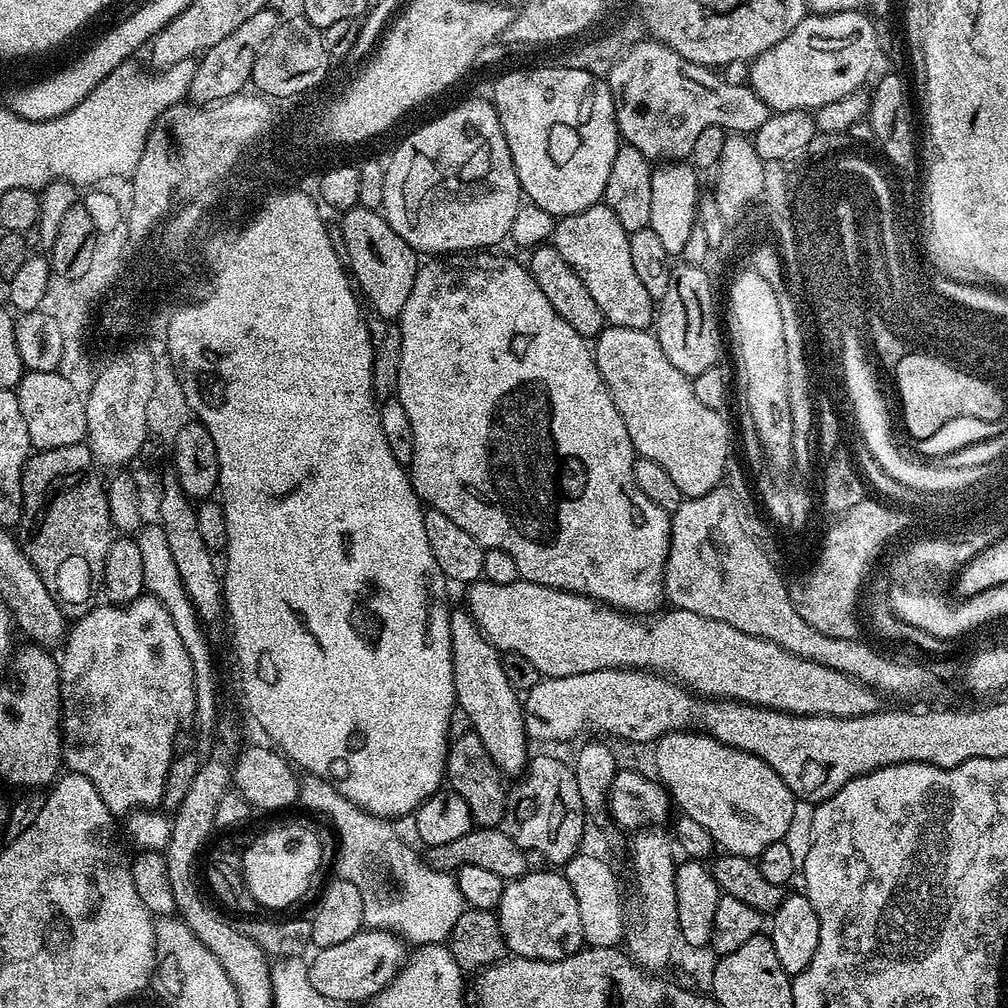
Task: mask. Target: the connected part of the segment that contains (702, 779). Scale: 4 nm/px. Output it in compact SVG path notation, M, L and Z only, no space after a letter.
M699 730L668 732L655 741L655 748L655 775L668 789L671 803L704 826L724 852L754 858L790 830L797 797L762 758L726 746Z

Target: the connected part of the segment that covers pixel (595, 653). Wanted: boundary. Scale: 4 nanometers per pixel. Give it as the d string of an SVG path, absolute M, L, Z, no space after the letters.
M481 578L467 585L466 592L466 611L472 615L472 620L496 651L501 654L522 654L522 658L527 658L541 677L590 674L590 670L607 668L639 668L669 677L704 698L738 700L742 704L756 704L759 708L793 712L796 716L850 718L879 712L882 708L881 697L875 688L860 684L854 678L813 660L798 658L774 642L734 630L734 626L726 622L702 618L702 614L694 614L685 608L669 607L668 612L660 610L641 618L601 604L591 596L547 588L523 578L506 586L498 586Z

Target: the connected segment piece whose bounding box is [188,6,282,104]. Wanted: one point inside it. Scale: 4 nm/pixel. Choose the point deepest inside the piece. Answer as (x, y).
(223, 70)

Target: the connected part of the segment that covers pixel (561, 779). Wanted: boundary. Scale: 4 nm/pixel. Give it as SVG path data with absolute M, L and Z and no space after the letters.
M533 755L518 782L507 789L502 827L506 835L525 853L537 852L549 860L549 865L564 866L580 852L586 825L586 811L575 782L573 765L563 764L556 756Z

